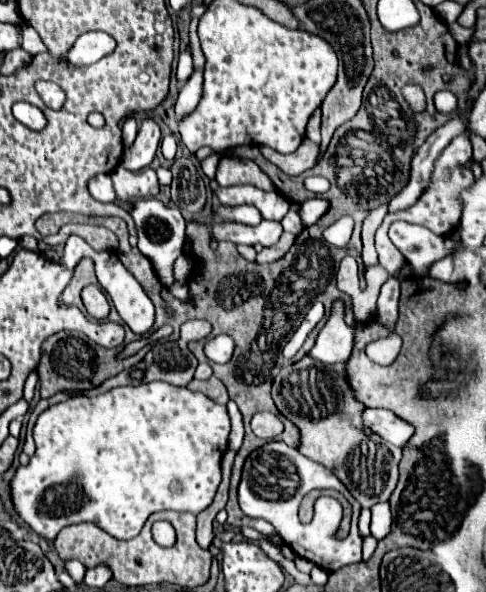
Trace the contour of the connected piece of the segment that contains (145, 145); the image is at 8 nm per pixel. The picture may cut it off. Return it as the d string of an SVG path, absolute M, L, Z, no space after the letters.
M144 118L138 126L138 136L132 148L124 148L120 164L130 172L138 172L150 166L158 146L160 146L160 126L154 118Z

